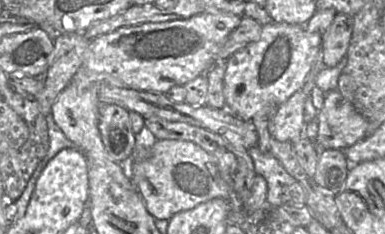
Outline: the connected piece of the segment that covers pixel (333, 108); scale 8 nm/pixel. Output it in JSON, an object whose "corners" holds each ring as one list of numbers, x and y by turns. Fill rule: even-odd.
{"corners":[[337,89,325,93,324,106,318,111,316,121,318,132,315,140,323,149,346,149,367,136,368,121]]}

